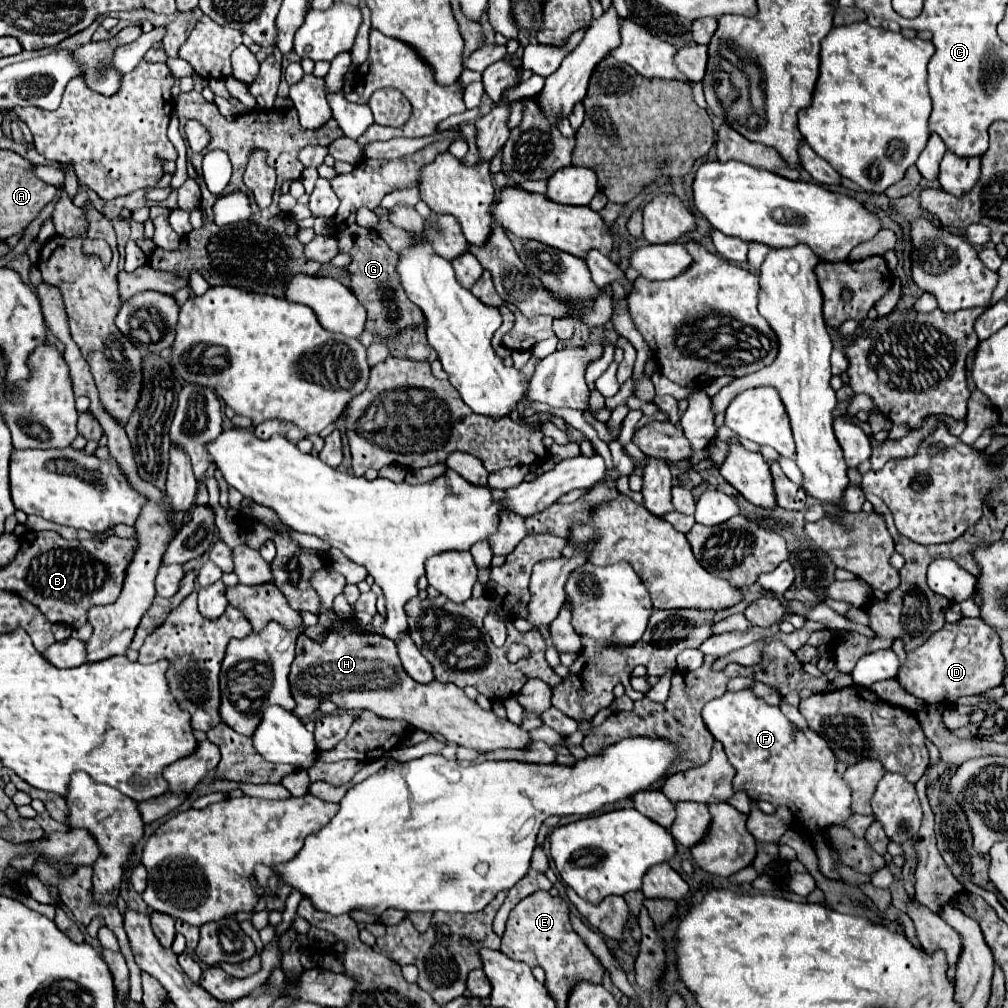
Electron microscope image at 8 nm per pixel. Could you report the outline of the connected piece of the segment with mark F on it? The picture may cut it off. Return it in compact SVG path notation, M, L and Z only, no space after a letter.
M726 691L722 697L708 701L702 709L702 719L714 739L724 745L728 761L736 769L734 791L746 791L750 799L790 809L792 819L812 837L820 873L828 879L840 879L836 871L840 851L826 841L824 831L830 827L844 827L854 811L850 807L852 791L836 771L838 759L828 743L810 727L794 727L780 707L768 705L752 691Z

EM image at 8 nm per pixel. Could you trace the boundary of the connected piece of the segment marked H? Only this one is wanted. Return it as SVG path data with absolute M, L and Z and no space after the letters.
M344 619L342 621L342 631L340 633L328 633L324 643L316 643L306 635L300 635L296 641L296 659L292 663L290 671L290 687L292 695L296 701L296 717L310 717L318 705L328 699L338 705L338 709L344 711L374 711L380 717L386 719L402 719L408 721L412 727L428 731L428 733L438 733L446 741L456 743L460 747L476 749L476 751L494 751L494 749L528 749L530 747L530 733L524 731L520 725L510 723L508 719L496 717L492 711L482 709L476 701L468 699L466 693L456 687L456 685L440 685L438 681L432 681L432 685L420 685L408 673L404 671L398 649L392 641L380 635L364 635L356 629L354 619Z

